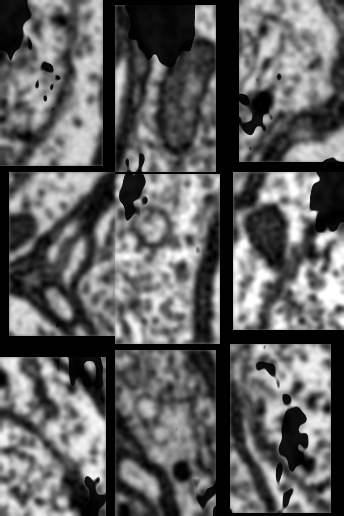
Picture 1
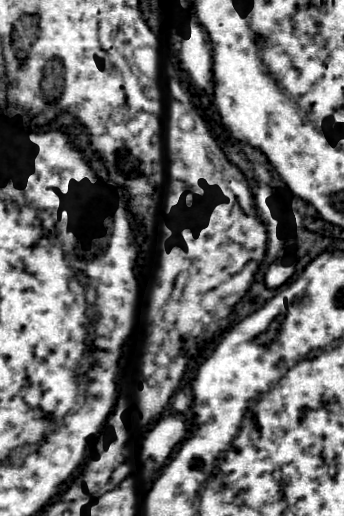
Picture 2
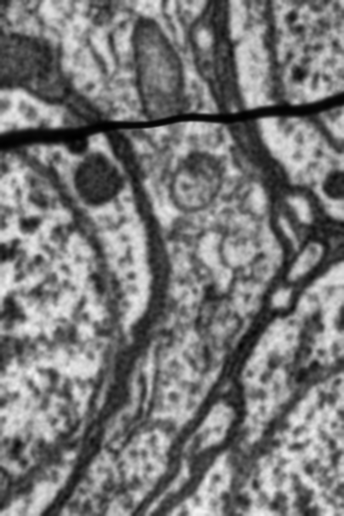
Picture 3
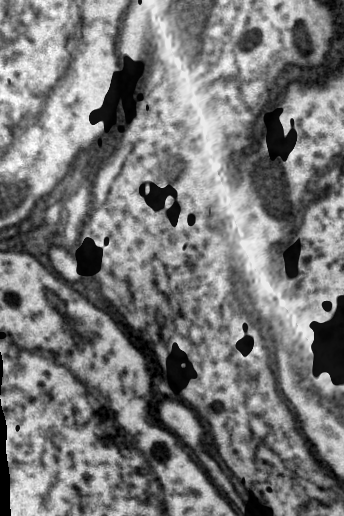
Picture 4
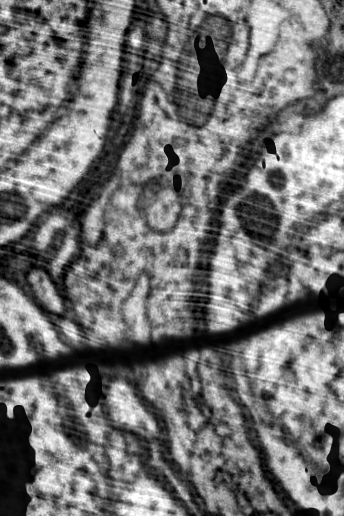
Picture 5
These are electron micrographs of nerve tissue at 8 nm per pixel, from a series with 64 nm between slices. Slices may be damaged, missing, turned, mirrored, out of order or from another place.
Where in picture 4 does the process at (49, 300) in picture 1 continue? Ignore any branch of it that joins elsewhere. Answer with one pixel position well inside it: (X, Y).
(62, 262)

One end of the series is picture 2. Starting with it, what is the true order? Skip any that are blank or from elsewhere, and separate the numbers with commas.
2, 4, 1, 5, 3

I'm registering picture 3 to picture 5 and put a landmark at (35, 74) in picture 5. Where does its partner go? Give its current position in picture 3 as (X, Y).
(324, 87)

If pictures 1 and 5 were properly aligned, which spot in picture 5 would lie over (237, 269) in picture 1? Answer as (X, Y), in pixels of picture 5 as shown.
(231, 264)

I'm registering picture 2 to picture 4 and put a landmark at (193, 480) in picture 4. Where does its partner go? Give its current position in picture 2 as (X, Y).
(162, 494)

